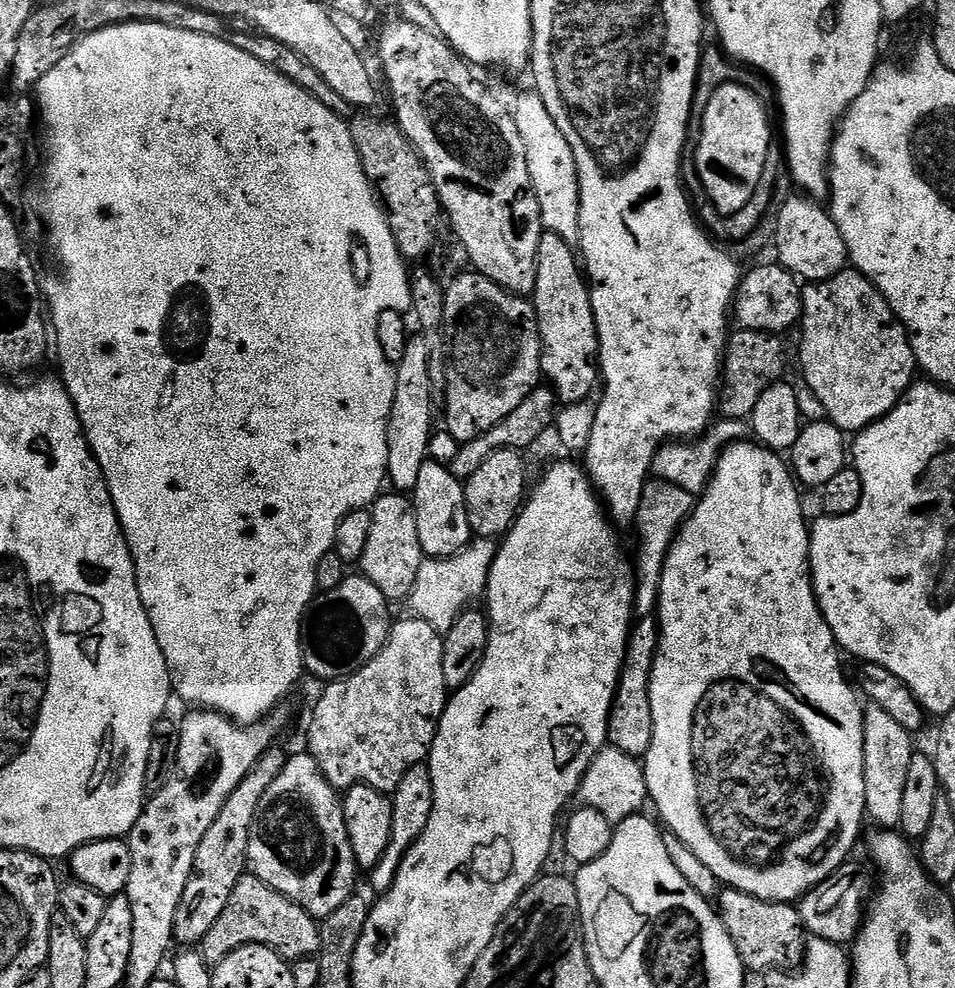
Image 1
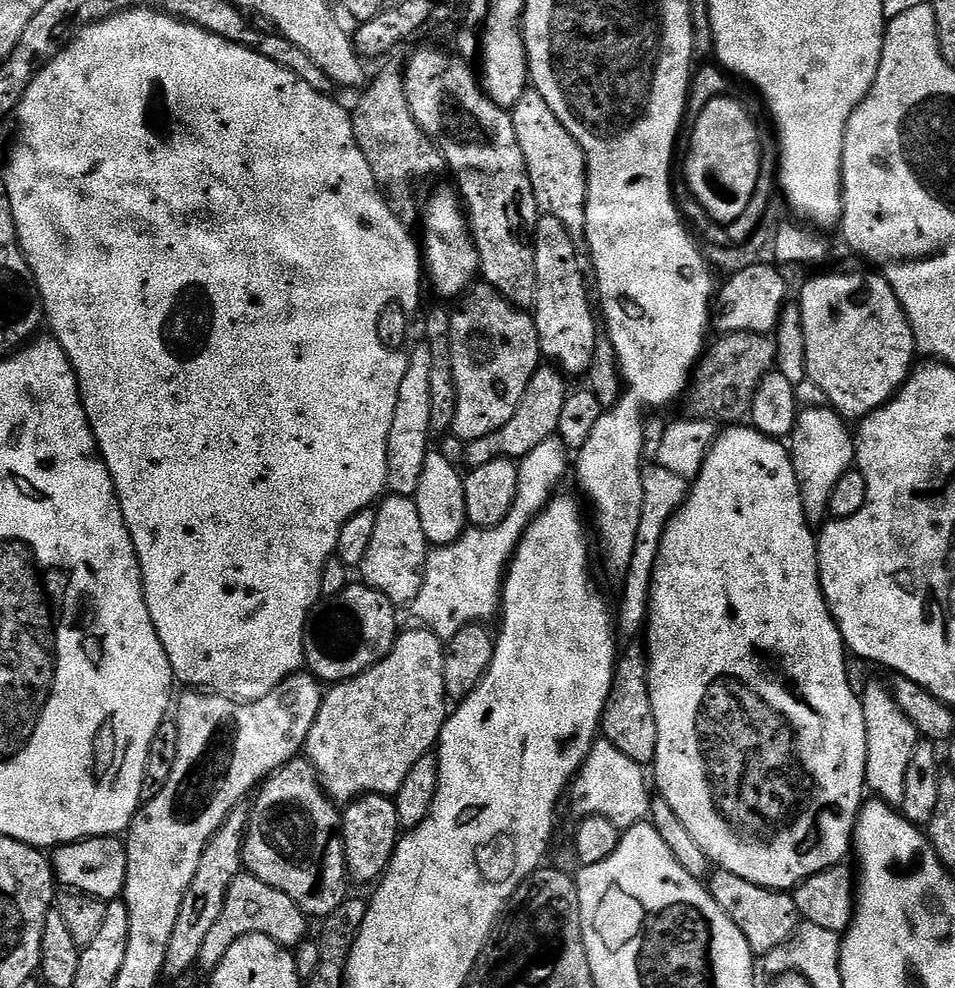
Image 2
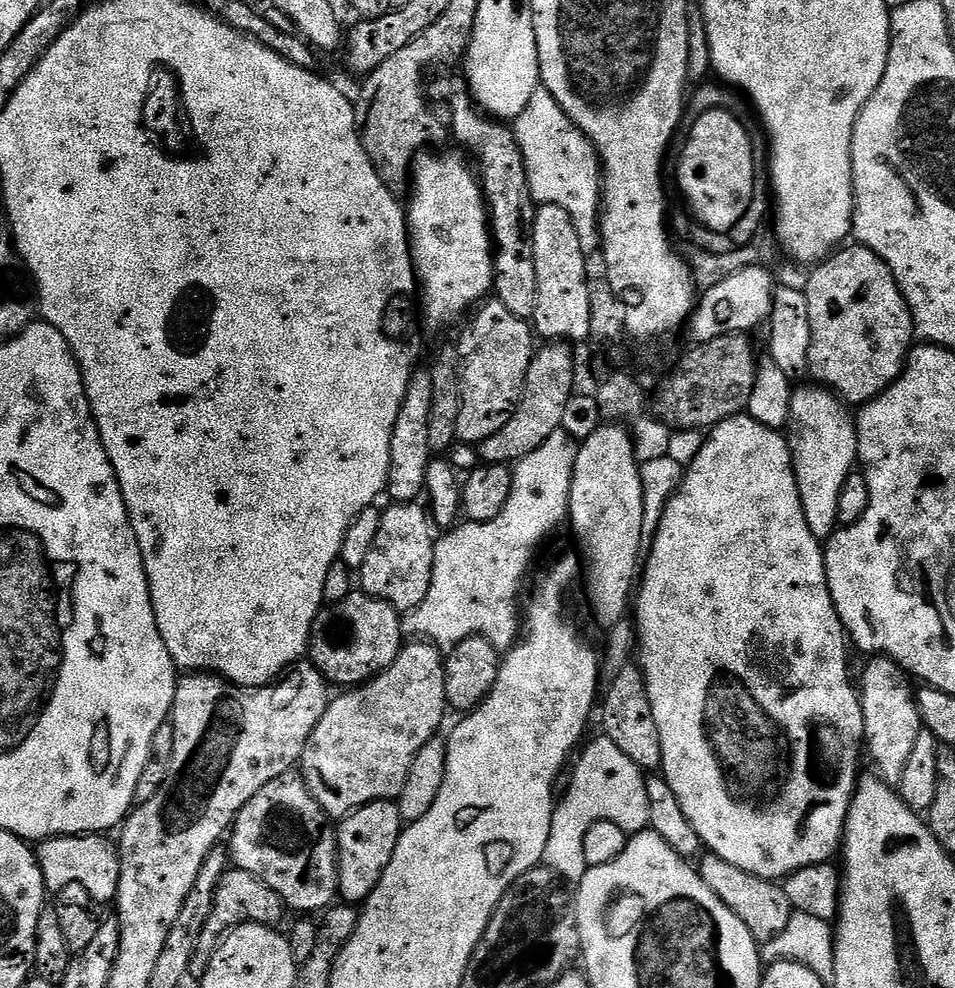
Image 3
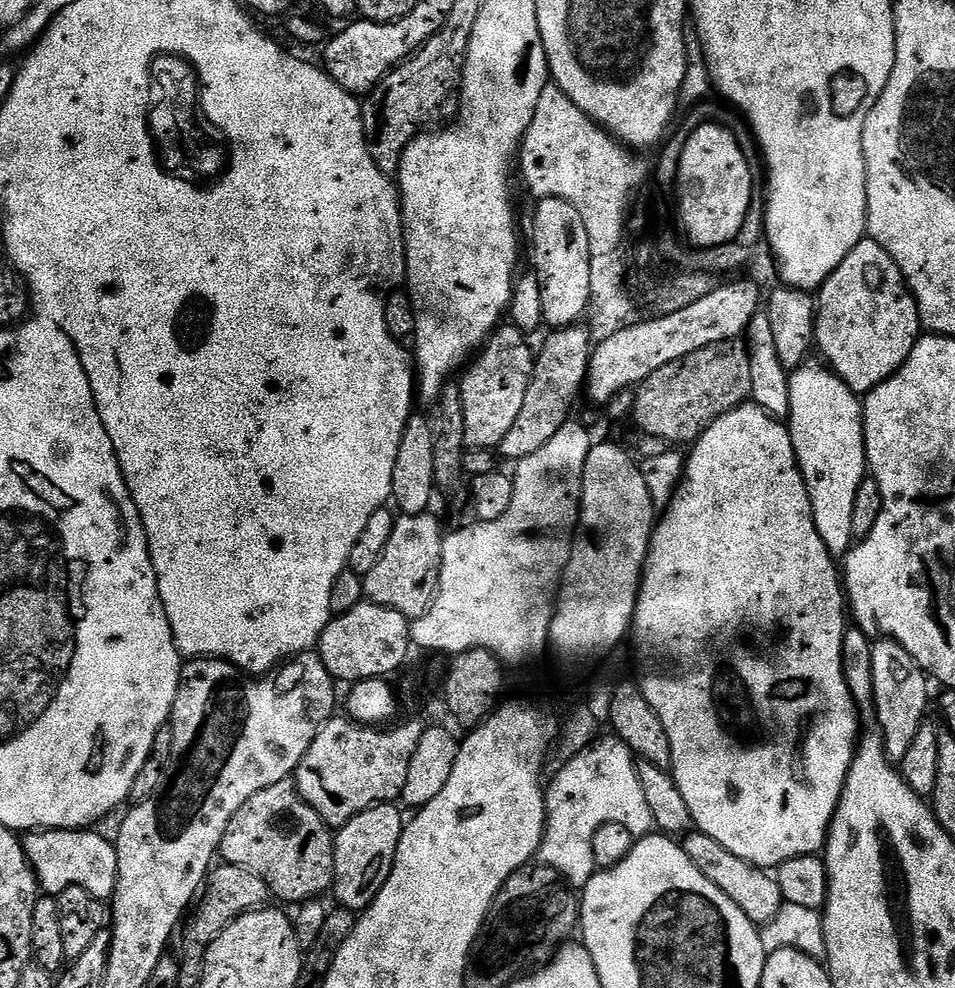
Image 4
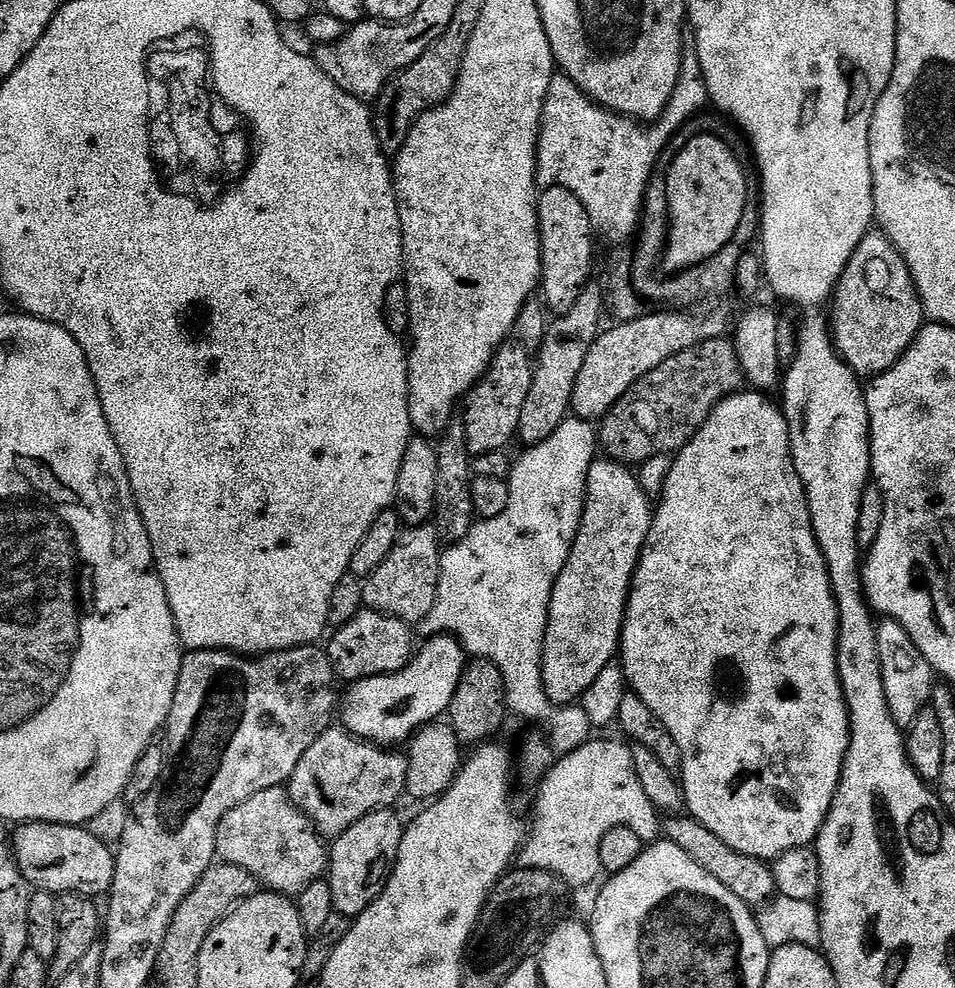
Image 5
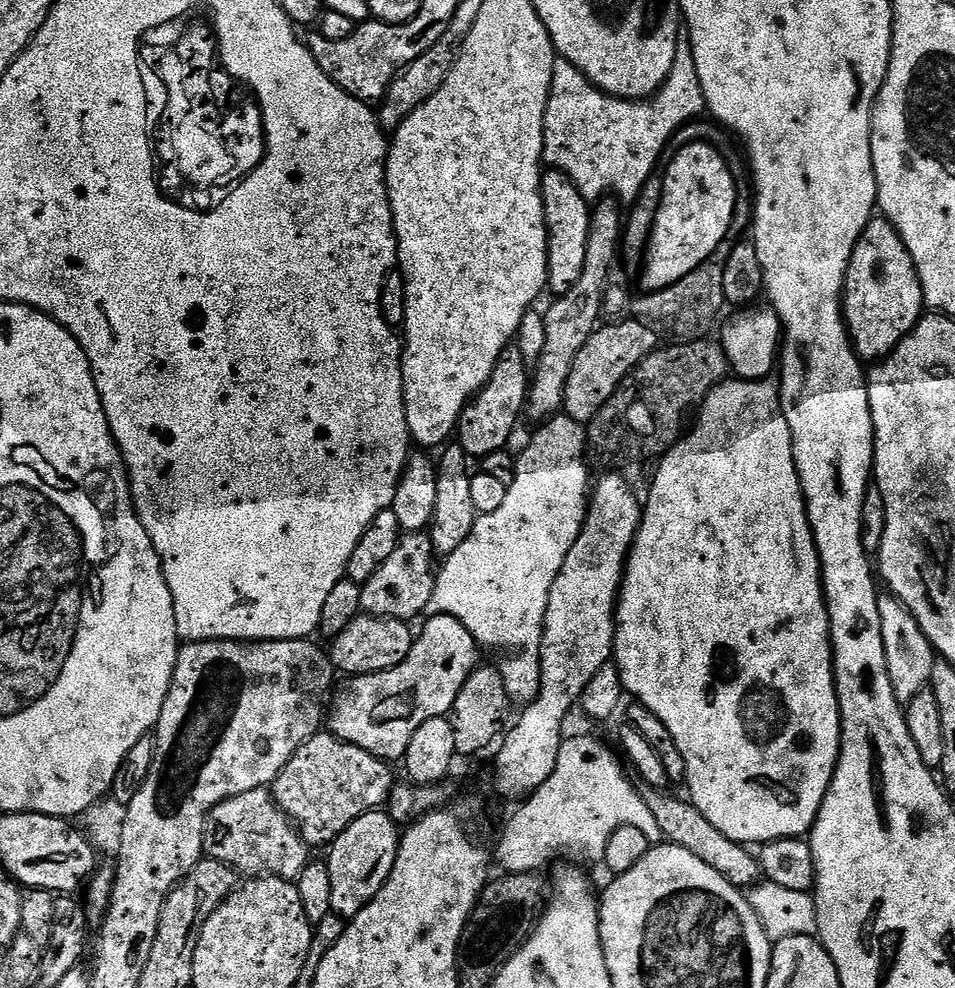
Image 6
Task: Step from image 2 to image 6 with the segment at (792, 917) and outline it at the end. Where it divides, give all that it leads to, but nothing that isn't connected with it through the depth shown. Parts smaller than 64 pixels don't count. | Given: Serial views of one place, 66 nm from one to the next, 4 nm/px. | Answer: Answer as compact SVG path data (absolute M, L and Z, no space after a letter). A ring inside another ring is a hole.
M641 783L638 789L642 802L650 808L650 814L654 814L658 830L662 830L667 843L682 846L682 850L690 850L694 858L702 858L706 866L718 870L718 874L722 874L722 878L726 878L726 882L735 888L747 890L761 883L759 859L753 853L751 856L748 853L751 851L745 845L726 838L726 834L722 834L722 830L718 830L718 826L714 826L714 822L710 822L710 818L706 818L706 814L702 814L702 810L698 810L695 804L687 799L684 801L676 796L667 796L667 791L652 788L646 783Z

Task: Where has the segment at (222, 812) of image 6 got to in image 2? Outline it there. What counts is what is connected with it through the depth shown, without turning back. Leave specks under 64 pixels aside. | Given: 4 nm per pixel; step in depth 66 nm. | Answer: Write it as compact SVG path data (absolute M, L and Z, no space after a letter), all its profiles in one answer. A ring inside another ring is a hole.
M297 758L289 764L283 764L259 785L255 796L256 805L251 805L248 831L244 833L244 868L266 882L266 886L282 890L282 894L286 894L286 898L293 900L309 917L323 918L338 910L338 906L342 906L342 902L350 896L342 816L334 801L322 790L312 763L306 758Z

